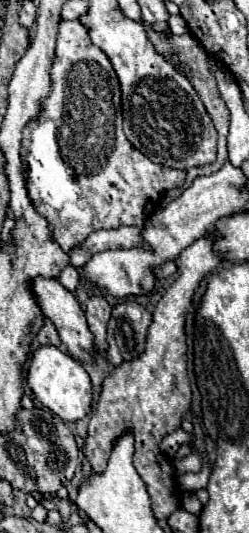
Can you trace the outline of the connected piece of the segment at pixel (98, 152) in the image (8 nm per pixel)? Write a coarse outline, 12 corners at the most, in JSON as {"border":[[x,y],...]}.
{"border":[[62,20],[26,190],[70,252],[144,226],[186,172],[122,132],[120,84]]}

